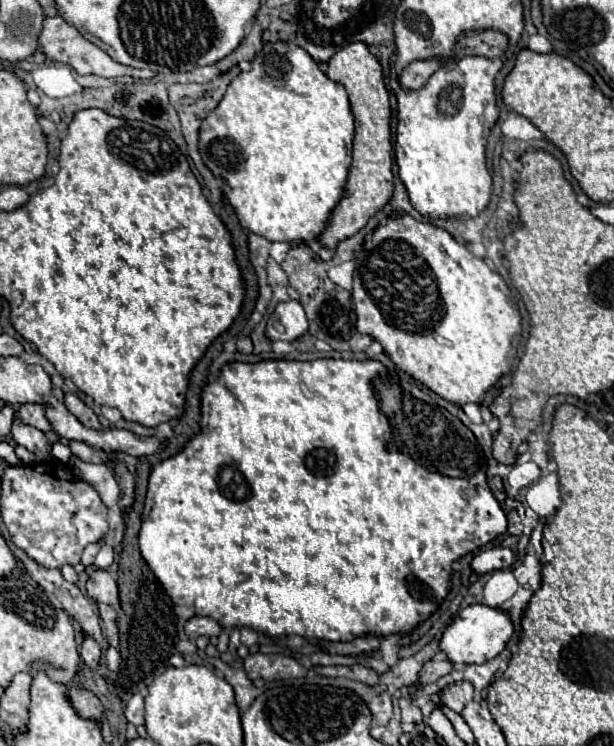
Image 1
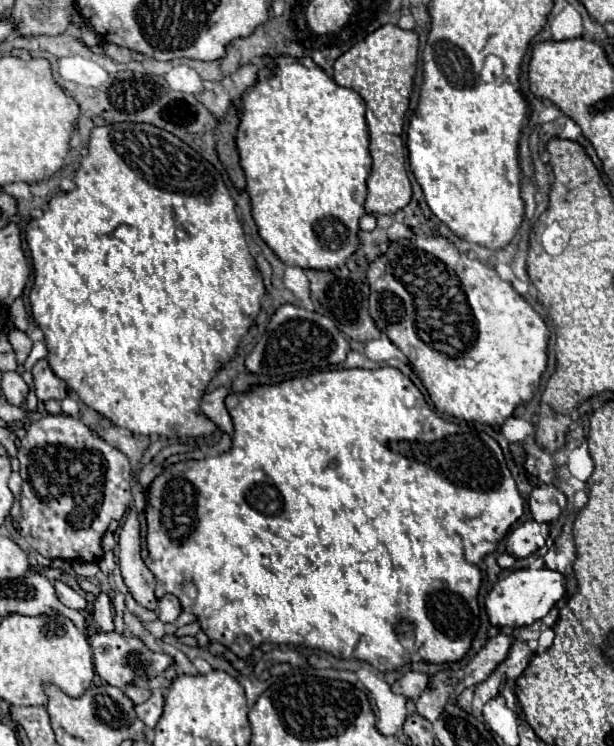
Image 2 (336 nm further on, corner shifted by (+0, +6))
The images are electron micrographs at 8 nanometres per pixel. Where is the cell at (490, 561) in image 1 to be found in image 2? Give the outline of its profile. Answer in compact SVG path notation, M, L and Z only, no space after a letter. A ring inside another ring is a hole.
M526 520L506 540L506 554L514 558L528 558L538 548L544 546L550 528L548 524L538 524L534 520Z

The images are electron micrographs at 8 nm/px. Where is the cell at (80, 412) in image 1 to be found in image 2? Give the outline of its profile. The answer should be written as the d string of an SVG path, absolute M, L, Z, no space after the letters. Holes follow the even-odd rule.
M130 508L126 512L118 536L120 536L118 560L120 560L122 576L124 576L124 582L130 590L130 594L142 606L156 610L158 600L154 596L154 576L144 566L142 556L140 556L140 520L138 520L136 508Z

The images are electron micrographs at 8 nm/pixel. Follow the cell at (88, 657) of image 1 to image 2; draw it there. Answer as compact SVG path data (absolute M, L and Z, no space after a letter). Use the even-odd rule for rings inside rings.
M60 580L54 582L54 588L56 588L56 594L62 604L66 604L68 608L74 608L74 610L86 610L86 598L80 592L72 590L68 584L64 584Z

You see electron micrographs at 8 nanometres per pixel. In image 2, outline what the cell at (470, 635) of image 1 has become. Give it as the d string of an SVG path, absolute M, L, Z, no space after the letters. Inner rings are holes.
M514 570L504 576L486 598L486 614L492 626L498 628L522 628L544 618L548 610L564 596L564 578L558 572L540 570Z

